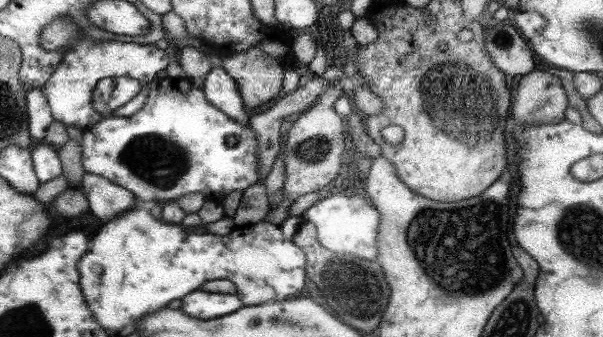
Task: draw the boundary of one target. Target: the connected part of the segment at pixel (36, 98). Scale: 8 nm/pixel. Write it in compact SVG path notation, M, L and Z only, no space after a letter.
M41 89L27 90L25 99L29 135L33 139L43 141L47 127L54 120L50 113L49 103Z

